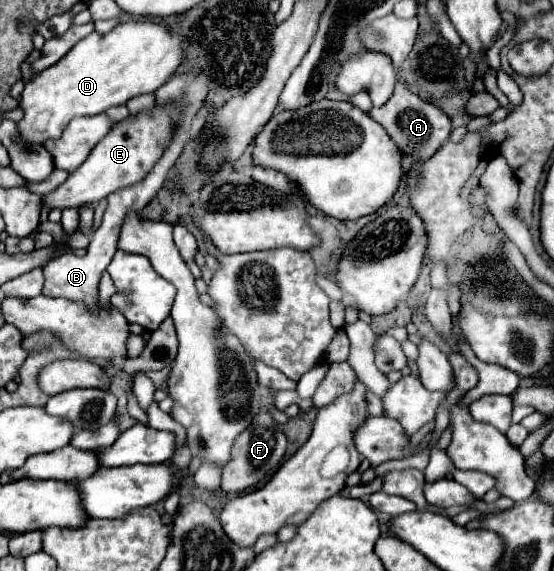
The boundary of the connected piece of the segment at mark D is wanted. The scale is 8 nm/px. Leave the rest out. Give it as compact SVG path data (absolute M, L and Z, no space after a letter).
M126 21L116 25L106 35L94 31L86 39L78 41L58 63L36 73L34 79L26 81L26 87L20 95L20 107L24 111L24 117L16 123L16 137L28 145L44 145L48 139L58 139L74 117L98 115L110 107L126 105L126 101L136 95L154 93L172 77L182 59L182 37L158 23Z

